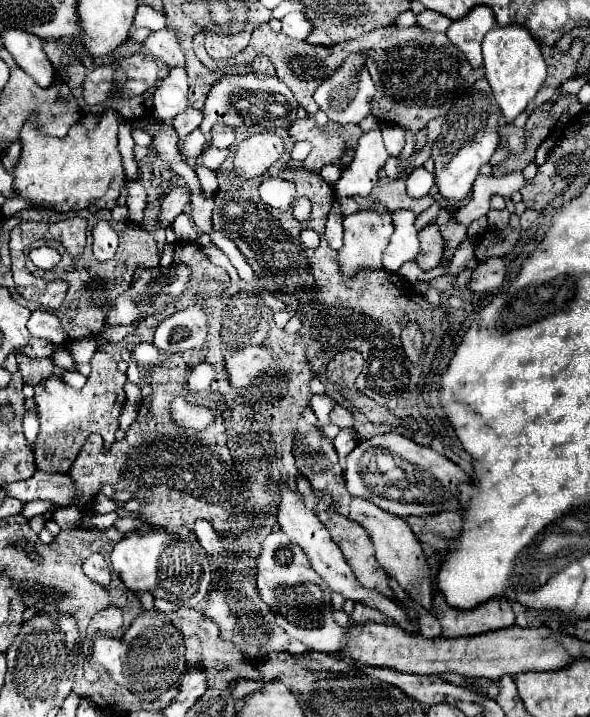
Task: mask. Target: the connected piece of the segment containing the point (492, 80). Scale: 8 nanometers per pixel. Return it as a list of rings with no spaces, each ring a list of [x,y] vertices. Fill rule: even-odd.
[[[495,26],[483,38],[483,58],[485,58],[485,78],[491,84],[493,96],[499,104],[501,114],[507,122],[513,122],[519,116],[531,98],[539,92],[541,84],[545,82],[547,64],[541,56],[541,48],[533,42],[533,36],[521,26]]]

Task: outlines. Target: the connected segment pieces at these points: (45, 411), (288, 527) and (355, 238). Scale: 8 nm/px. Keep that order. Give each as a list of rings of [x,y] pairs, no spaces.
[[[97,350],[91,358],[91,376],[81,390],[71,388],[59,376],[51,376],[41,380],[35,386],[35,404],[41,420],[41,430],[35,442],[35,460],[37,468],[45,472],[65,472],[63,462],[73,462],[85,442],[85,438],[93,432],[99,432],[105,440],[105,448],[109,450],[115,442],[115,430],[119,428],[119,414],[125,404],[123,384],[127,376],[117,368],[117,362],[107,354]]]
[[[277,484],[277,486],[279,486],[279,496],[281,496],[281,500],[279,500],[279,512],[277,512],[277,524],[279,524],[281,530],[289,536],[289,540],[291,540],[293,544],[297,544],[297,546],[307,554],[309,564],[311,564],[313,570],[325,580],[325,584],[327,584],[333,592],[341,594],[341,596],[347,598],[347,600],[361,602],[361,604],[365,604],[365,606],[369,606],[369,608],[373,608],[373,610],[379,610],[381,614],[385,614],[387,618],[391,618],[391,620],[393,620],[399,628],[403,628],[405,632],[417,634],[417,628],[409,622],[407,612],[405,612],[393,598],[387,598],[387,596],[383,596],[381,592],[371,590],[371,588],[365,588],[365,586],[361,586],[361,584],[357,582],[357,578],[355,578],[353,570],[349,568],[349,564],[345,562],[345,558],[343,558],[339,546],[329,538],[329,532],[325,530],[325,526],[321,526],[321,522],[313,522],[313,512],[309,512],[309,510],[305,508],[303,500],[299,498],[299,494],[289,492],[289,488],[283,486],[283,484]]]
[[[355,212],[355,214],[349,214],[343,218],[343,226],[345,226],[345,244],[337,252],[341,274],[347,278],[353,278],[361,270],[383,268],[381,266],[381,254],[383,254],[385,246],[389,244],[389,238],[395,230],[391,214],[387,212],[387,216],[385,216],[379,212]]]

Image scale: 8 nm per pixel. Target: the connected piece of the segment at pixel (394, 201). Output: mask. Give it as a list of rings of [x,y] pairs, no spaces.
[[[403,178],[391,180],[389,184],[383,184],[383,186],[375,186],[369,192],[369,196],[365,196],[365,198],[363,196],[353,196],[353,200],[359,204],[359,210],[371,210],[371,206],[375,202],[381,202],[389,212],[405,208],[405,210],[411,210],[415,214],[425,212],[433,204],[431,196],[423,196],[423,198],[407,196]]]

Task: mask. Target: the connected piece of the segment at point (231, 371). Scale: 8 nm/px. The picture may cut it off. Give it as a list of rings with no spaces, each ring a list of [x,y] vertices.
[[[249,346],[243,350],[229,352],[229,358],[225,358],[229,384],[233,388],[249,386],[261,372],[269,368],[271,362],[273,362],[273,354],[265,346]]]

